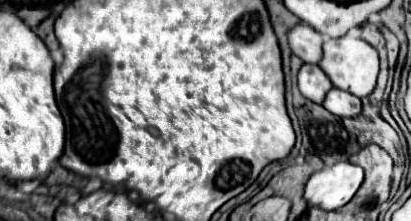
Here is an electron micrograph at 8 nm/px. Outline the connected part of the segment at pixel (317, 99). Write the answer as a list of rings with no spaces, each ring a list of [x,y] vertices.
[[[302,65],[300,73],[298,73],[298,87],[306,99],[310,99],[314,103],[324,103],[326,93],[334,85],[332,85],[330,77],[318,65]]]

